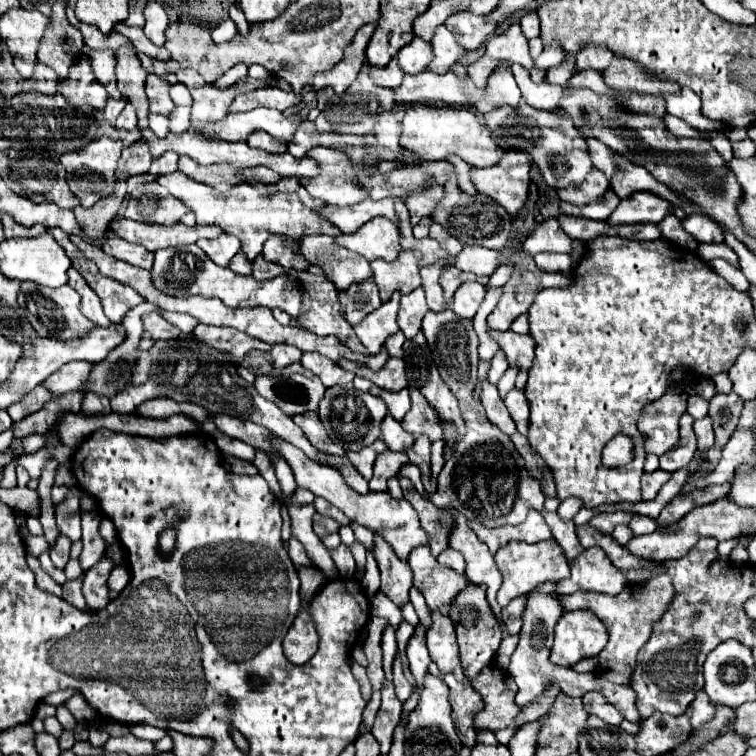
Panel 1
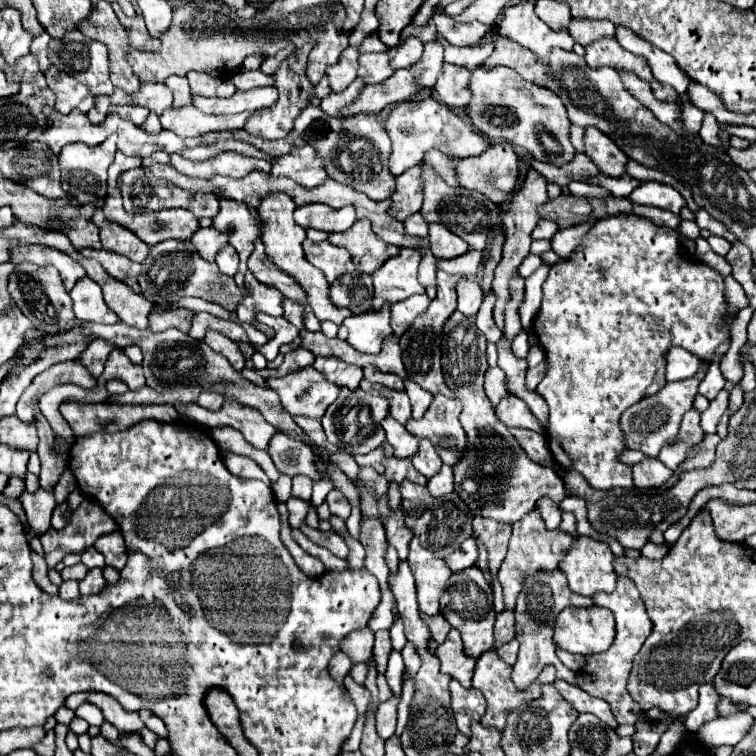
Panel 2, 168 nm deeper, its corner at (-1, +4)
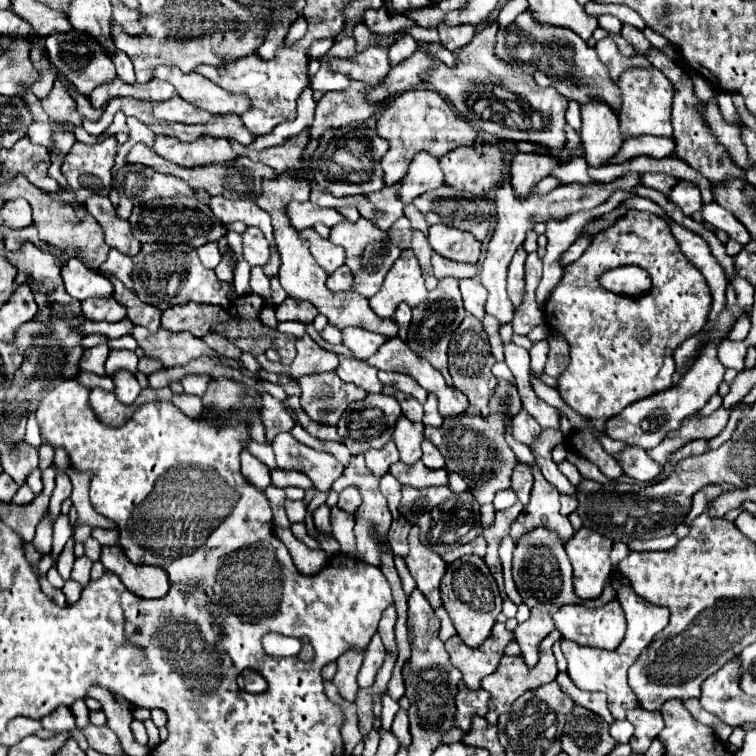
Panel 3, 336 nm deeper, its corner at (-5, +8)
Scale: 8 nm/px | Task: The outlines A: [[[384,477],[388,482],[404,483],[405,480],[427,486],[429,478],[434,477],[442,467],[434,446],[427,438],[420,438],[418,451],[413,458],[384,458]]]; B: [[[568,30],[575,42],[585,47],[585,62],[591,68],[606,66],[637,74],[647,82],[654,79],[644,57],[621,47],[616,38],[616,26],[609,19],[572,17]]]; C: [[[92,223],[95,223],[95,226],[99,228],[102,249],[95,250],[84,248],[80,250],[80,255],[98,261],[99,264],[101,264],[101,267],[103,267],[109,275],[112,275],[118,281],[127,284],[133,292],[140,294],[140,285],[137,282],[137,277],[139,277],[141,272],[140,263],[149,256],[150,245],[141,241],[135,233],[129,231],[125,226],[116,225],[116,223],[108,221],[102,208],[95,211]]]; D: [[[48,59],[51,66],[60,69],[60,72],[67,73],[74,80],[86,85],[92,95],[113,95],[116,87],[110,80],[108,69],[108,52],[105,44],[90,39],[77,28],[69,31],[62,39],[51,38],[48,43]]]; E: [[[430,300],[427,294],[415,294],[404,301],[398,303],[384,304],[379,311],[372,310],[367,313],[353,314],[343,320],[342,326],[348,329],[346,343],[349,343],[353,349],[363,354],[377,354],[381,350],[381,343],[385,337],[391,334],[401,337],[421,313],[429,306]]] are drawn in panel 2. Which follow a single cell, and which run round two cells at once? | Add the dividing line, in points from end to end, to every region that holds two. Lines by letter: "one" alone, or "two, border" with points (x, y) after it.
A: two, border (412, 458), (411, 464), (428, 478)
B: two, border (615, 36), (603, 36), (593, 40), (585, 47)
C: two, border (102, 248), (127, 256), (139, 264)
D: one
E: two, border (390, 304), (389, 324), (393, 333)

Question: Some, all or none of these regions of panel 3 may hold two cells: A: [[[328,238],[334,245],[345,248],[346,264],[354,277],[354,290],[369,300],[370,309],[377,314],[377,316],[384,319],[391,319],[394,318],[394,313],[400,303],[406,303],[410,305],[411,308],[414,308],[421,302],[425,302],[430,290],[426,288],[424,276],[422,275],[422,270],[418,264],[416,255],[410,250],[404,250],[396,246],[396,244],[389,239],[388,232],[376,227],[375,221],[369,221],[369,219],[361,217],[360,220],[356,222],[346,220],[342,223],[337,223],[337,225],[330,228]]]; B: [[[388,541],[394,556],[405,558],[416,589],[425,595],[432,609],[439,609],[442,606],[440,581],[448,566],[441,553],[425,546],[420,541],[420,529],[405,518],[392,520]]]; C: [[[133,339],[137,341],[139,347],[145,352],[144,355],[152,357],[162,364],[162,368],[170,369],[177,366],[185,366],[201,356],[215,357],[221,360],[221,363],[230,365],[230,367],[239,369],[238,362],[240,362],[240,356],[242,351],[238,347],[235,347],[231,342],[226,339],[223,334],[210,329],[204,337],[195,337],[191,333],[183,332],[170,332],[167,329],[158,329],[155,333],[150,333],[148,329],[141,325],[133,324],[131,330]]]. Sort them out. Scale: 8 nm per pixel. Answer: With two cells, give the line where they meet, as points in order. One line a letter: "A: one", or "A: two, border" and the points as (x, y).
A: two, border (403, 249), (388, 268), (379, 288), (367, 299)
B: two, border (412, 526), (408, 530), (408, 551), (405, 557)
C: two, border (202, 338), (219, 354), (238, 361)

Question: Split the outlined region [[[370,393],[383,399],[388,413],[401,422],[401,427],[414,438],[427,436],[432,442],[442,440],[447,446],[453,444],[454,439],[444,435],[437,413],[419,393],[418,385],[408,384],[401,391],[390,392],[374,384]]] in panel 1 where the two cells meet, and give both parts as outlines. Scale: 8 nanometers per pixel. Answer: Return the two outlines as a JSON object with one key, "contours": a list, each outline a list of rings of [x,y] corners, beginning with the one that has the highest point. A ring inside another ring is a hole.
{"contours":[[[[374,384],[370,387],[370,393],[383,399],[388,413],[398,422],[401,422],[402,418],[406,416],[407,411],[410,410],[411,399],[408,388],[397,392],[390,392]]],[[[418,385],[407,386],[411,399],[410,410],[402,418],[401,427],[411,433],[414,438],[427,436],[431,441],[442,440],[447,446],[453,444],[454,439],[444,435],[440,420],[428,400],[419,393]]]]}

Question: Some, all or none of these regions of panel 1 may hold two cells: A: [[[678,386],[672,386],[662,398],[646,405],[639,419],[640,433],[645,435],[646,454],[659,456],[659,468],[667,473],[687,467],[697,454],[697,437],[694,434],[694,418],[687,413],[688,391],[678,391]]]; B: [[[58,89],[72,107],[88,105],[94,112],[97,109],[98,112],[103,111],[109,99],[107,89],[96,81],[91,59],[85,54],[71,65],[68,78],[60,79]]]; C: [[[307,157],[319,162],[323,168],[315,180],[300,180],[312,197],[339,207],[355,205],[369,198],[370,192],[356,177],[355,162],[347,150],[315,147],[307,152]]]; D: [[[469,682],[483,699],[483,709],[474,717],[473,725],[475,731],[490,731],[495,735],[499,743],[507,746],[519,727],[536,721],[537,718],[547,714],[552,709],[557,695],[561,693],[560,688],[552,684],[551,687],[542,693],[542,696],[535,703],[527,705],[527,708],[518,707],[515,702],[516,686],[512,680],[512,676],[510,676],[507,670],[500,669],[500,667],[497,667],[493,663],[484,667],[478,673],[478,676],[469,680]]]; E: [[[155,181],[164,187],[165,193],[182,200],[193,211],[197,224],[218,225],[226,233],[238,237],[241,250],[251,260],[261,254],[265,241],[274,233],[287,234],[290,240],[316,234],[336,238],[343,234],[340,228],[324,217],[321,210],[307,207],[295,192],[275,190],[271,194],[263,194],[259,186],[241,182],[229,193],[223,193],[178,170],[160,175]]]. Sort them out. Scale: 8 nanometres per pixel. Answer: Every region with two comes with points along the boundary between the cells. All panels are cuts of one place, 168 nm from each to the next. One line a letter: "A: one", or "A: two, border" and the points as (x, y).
A: two, border (686, 412), (678, 420), (677, 442), (659, 456)
B: one
C: one
D: one
E: one

